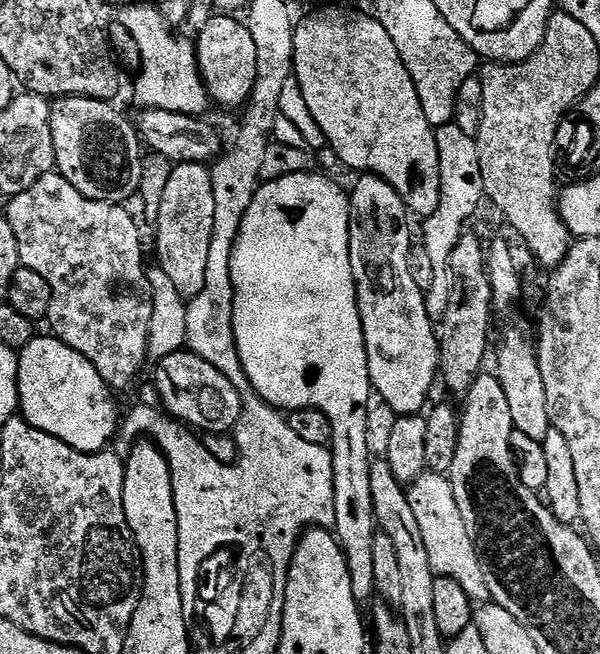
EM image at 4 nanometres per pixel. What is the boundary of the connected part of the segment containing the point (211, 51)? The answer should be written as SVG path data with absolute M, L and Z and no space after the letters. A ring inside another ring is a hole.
M216 14L206 24L206 28L195 37L196 64L200 67L200 77L209 97L224 108L247 105L252 88L255 86L258 55L254 39L247 23L232 14Z

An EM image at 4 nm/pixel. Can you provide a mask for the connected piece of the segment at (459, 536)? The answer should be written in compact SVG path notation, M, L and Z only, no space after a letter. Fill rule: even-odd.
M426 470L407 487L404 498L410 502L411 513L418 523L420 540L426 546L433 575L458 582L473 603L501 605L501 600L497 599L498 589L480 560L479 547L462 506L454 498L451 479L447 475Z

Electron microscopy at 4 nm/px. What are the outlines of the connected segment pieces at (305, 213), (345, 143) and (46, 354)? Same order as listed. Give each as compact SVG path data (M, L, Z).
M316 170L290 174L288 177L280 177L261 183L253 194L249 209L241 220L240 229L237 232L236 244L233 246L232 255L226 263L232 279L233 288L233 322L234 338L238 346L238 354L242 358L242 366L246 370L246 378L254 386L266 403L277 410L296 412L299 408L317 408L320 412L330 418L332 427L332 443L330 449L333 458L333 470L338 474L338 487L336 490L336 525L334 535L340 542L340 549L350 570L350 586L354 590L356 603L364 606L371 596L377 595L376 583L374 582L374 542L378 535L376 522L376 510L378 501L372 497L372 461L367 448L367 403L374 394L368 359L366 358L366 346L364 345L364 331L360 321L360 311L356 301L356 283L350 266L350 196L344 192L328 176L319 176Z
M324 8L321 12L312 12L304 21L295 25L293 34L293 66L294 77L301 84L302 94L310 108L310 114L313 115L314 121L321 127L322 134L327 140L327 147L336 151L336 156L348 168L353 168L356 174L371 174L382 177L399 196L403 196L405 204L409 209L421 212L421 217L428 217L436 209L436 203L439 201L439 158L438 148L435 145L436 133L426 122L426 114L422 114L422 102L418 98L418 90L398 54L398 46L390 39L390 34L386 34L386 26L377 20L375 15L355 16L352 12L343 12L340 8Z
M51 334L37 335L25 348L19 349L18 394L18 412L25 422L66 442L66 446L74 450L105 451L117 435L118 418L116 422L113 389L85 356Z

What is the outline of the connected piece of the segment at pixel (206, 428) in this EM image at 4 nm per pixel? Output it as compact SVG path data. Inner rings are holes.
M187 350L162 358L154 370L154 391L165 413L200 434L228 434L233 431L235 423L240 420L242 398L238 390L234 390L234 382L230 382L222 370L210 366L206 358Z

